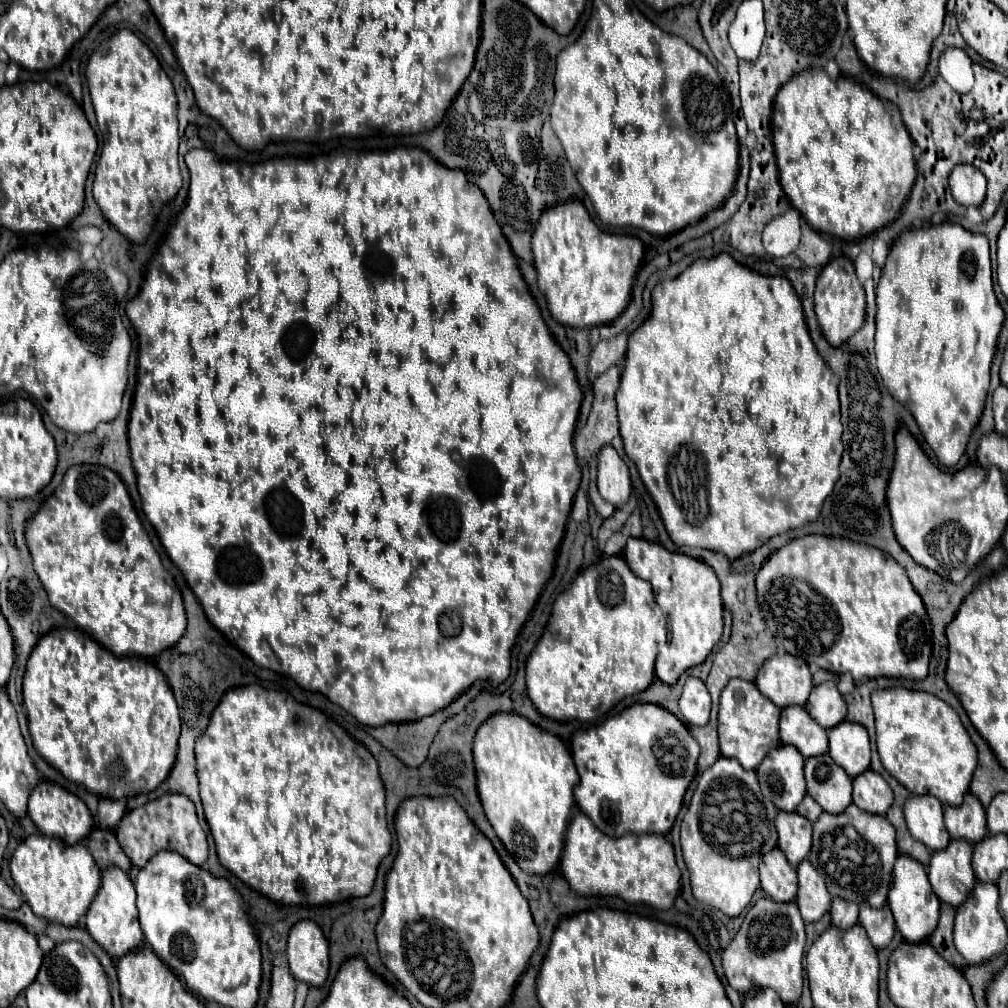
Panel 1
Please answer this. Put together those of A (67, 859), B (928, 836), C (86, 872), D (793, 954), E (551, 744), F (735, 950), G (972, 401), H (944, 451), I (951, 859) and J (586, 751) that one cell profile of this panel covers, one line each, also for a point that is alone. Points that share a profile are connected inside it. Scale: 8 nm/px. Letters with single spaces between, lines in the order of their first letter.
A C
B
D F
E
G H
I
J

